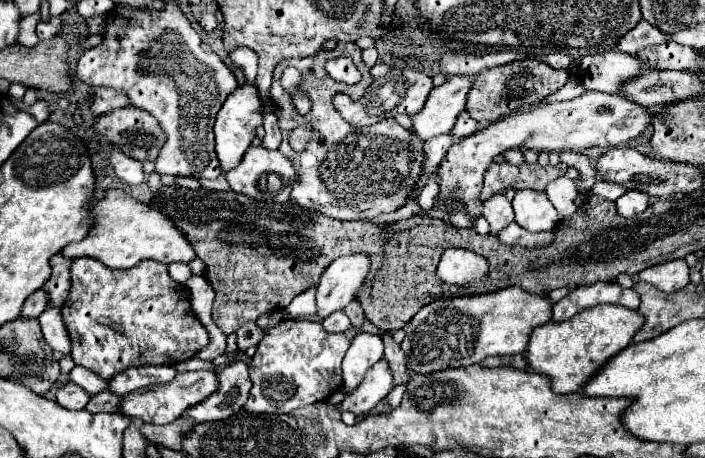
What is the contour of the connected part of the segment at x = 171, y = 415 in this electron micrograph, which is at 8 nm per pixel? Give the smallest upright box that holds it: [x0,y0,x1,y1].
[118,370,218,424]

